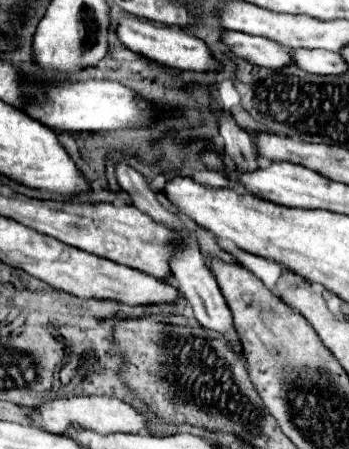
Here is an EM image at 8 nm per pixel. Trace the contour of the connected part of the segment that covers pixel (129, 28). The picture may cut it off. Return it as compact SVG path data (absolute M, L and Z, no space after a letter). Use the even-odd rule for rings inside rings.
M121 17L119 25L115 29L117 39L131 49L137 55L143 55L147 59L153 59L157 63L163 63L167 67L175 67L175 69L167 69L167 73L179 75L177 69L181 71L197 71L197 73L209 73L209 71L221 71L221 61L217 61L211 53L211 49L205 45L205 41L201 41L195 35L189 35L181 29L171 29L171 27L155 27L149 21L143 19L135 19L135 17Z

